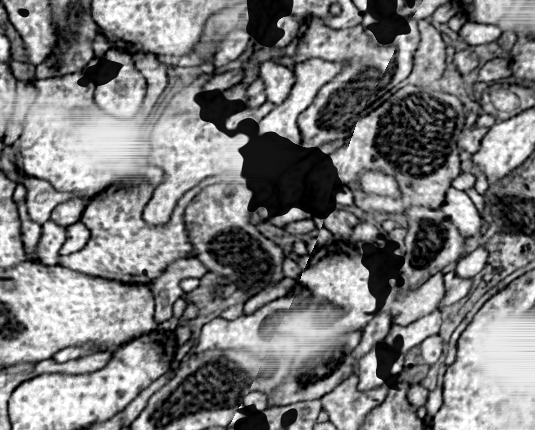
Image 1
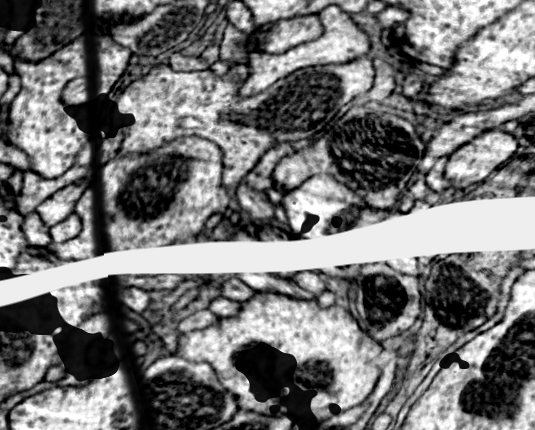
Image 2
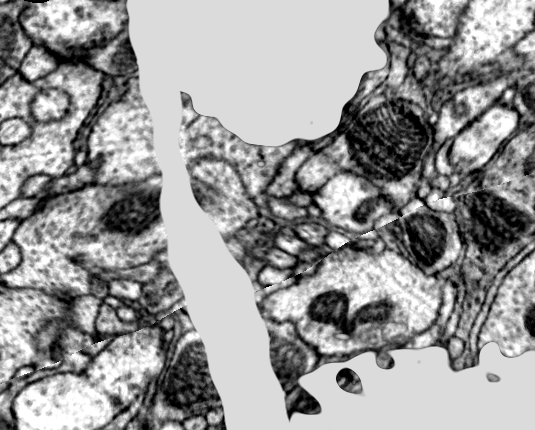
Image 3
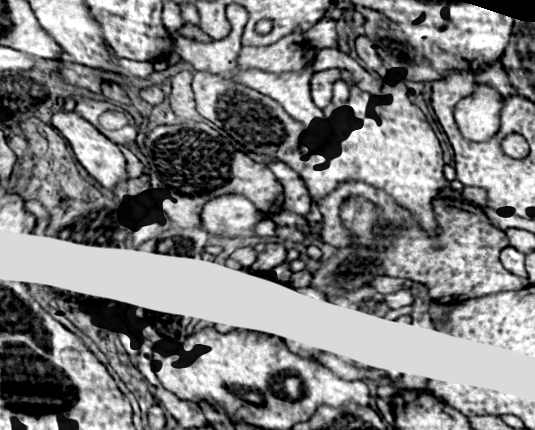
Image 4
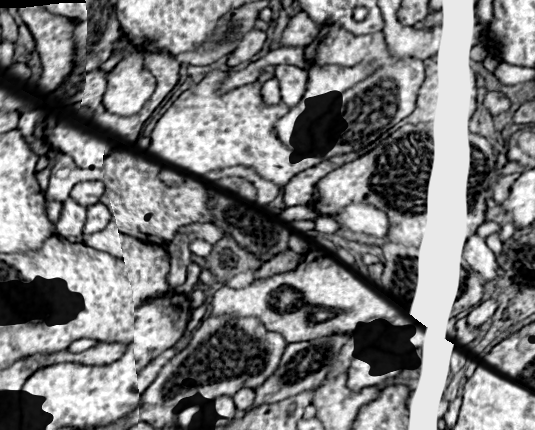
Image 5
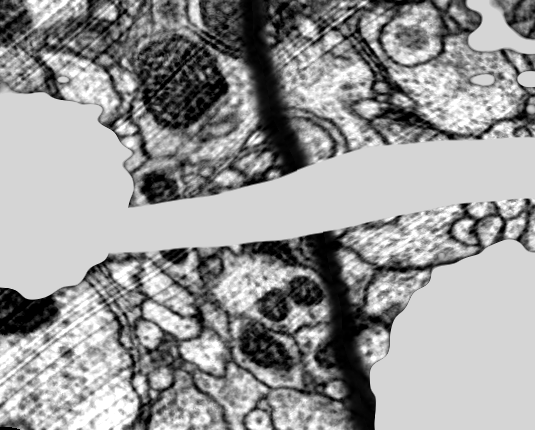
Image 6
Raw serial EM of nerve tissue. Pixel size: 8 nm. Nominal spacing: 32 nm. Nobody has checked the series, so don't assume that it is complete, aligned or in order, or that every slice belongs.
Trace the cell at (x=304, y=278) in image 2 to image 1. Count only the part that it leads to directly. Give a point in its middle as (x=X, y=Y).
(x=366, y=233)

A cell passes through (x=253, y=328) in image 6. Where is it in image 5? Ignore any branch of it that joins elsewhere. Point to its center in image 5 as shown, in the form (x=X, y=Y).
(x=305, y=364)

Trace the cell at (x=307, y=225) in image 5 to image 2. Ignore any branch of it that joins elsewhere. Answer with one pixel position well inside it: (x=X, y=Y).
(x=255, y=203)

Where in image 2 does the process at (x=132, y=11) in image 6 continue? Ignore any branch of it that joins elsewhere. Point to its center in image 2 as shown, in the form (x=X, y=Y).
(x=412, y=84)

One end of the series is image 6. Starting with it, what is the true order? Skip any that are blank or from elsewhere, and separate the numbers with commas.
6, 1, 5, 4, 3, 2

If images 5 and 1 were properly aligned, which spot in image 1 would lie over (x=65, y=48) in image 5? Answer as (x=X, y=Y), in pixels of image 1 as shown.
(x=37, y=19)

